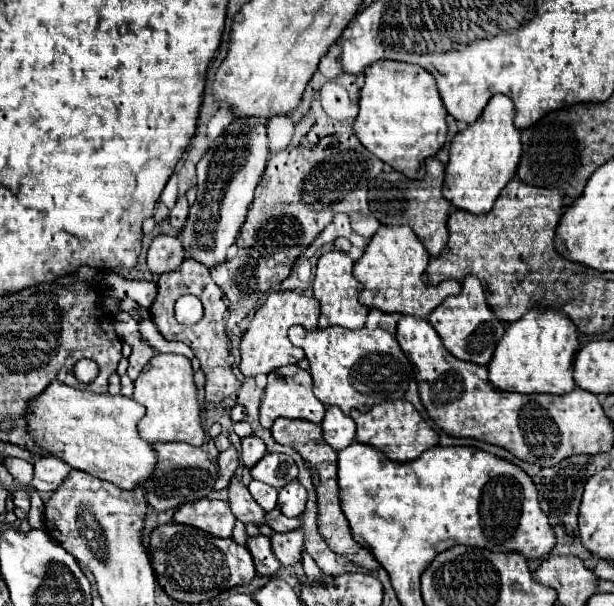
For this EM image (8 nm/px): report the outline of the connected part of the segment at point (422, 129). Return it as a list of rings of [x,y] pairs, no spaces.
[[[376,61],[366,73],[364,87],[360,89],[360,113],[354,121],[354,133],[360,143],[376,155],[380,161],[388,163],[396,171],[404,173],[410,179],[422,179],[424,173],[418,173],[424,161],[444,145],[446,141],[446,107],[438,95],[434,77],[420,65],[398,63],[398,61]]]

